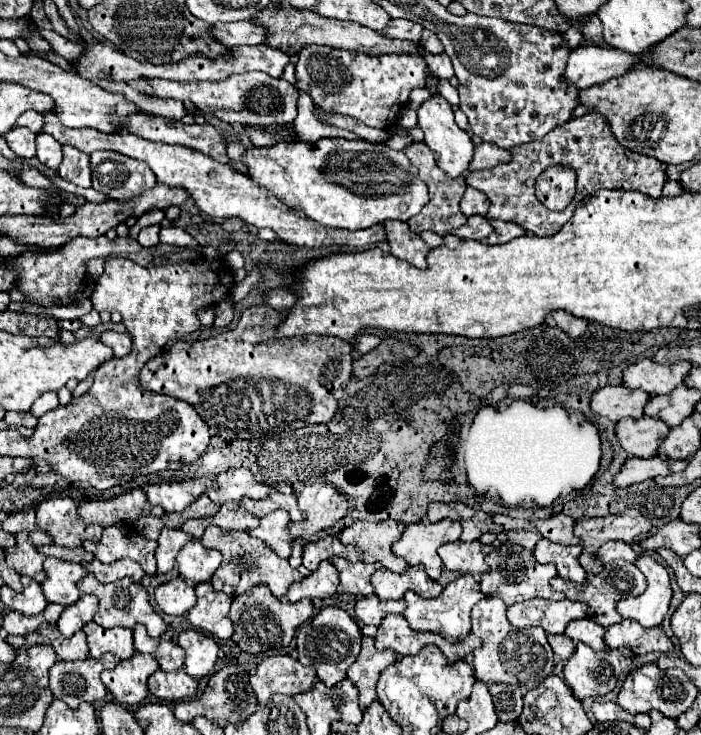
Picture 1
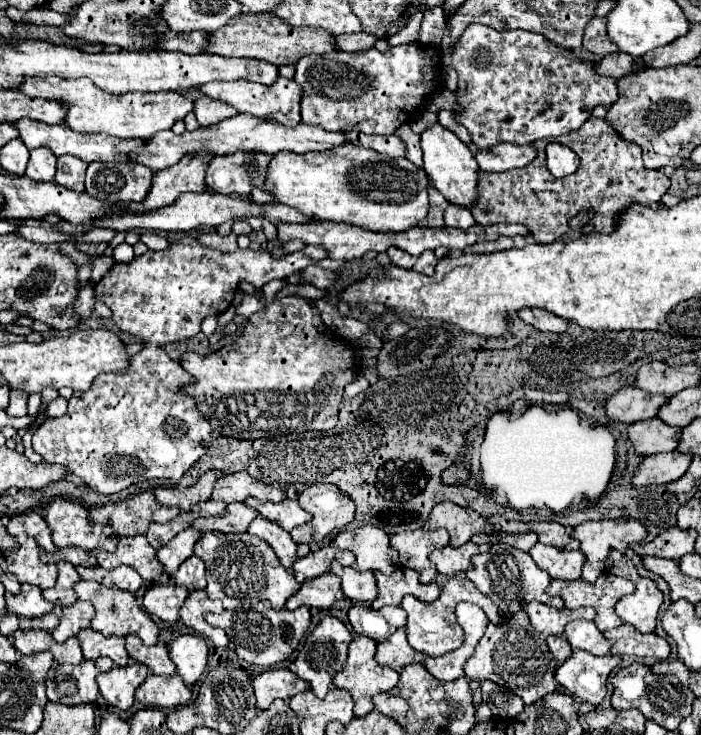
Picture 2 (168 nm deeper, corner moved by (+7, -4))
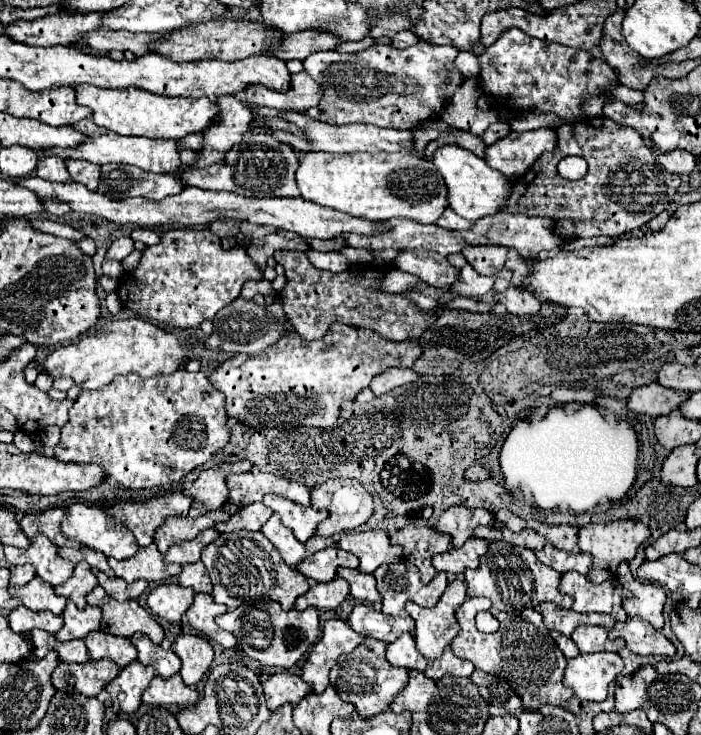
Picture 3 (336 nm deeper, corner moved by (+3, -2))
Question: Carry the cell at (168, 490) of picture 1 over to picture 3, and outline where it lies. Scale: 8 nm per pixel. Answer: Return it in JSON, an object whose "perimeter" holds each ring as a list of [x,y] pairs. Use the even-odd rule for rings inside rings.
{"perimeter":[[[239,461],[239,463],[225,463],[221,467],[201,471],[195,485],[185,491],[187,495],[193,497],[193,505],[189,509],[189,515],[199,517],[199,515],[205,515],[207,511],[221,509],[229,499],[227,477],[231,473],[251,471],[251,467],[253,467],[253,463]]]}

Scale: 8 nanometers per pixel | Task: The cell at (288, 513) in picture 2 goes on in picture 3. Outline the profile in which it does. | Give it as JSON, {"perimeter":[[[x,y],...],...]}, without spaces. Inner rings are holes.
{"perimeter":[[[265,495],[263,503],[271,507],[275,513],[281,515],[281,523],[289,529],[293,529],[295,537],[301,543],[307,543],[309,537],[315,535],[317,525],[327,517],[327,511],[319,511],[313,507],[301,507],[281,495]]]}

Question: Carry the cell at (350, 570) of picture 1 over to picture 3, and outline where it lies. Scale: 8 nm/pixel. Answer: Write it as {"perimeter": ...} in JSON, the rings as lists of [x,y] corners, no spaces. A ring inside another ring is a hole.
{"perimeter":[[[339,569],[337,575],[349,583],[351,595],[355,599],[369,601],[369,603],[381,601],[381,595],[375,589],[375,577],[373,575],[365,575],[365,573],[357,571],[357,569]]]}

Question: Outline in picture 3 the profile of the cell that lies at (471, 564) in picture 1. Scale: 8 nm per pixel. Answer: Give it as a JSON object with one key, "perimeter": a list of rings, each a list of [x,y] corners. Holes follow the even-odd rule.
{"perimeter":[[[469,537],[463,547],[459,547],[459,549],[451,547],[447,553],[435,555],[433,567],[437,571],[461,575],[465,569],[477,569],[479,567],[479,557],[487,551],[487,547],[489,547],[489,543],[485,539]]]}

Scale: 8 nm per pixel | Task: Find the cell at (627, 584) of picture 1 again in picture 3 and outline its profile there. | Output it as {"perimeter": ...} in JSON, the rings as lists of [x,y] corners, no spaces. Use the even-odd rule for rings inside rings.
{"perimeter":[[[569,571],[561,579],[561,591],[575,599],[573,609],[577,613],[609,613],[617,621],[627,619],[627,613],[621,607],[625,589],[617,579],[607,579],[605,583],[597,585],[585,575]]]}

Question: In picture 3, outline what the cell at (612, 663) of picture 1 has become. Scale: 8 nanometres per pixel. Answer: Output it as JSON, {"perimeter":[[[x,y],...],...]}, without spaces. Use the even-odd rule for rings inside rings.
{"perimeter":[[[581,653],[575,659],[567,661],[563,685],[571,687],[573,693],[583,701],[605,701],[609,683],[617,679],[623,671],[623,659],[617,653]]]}

